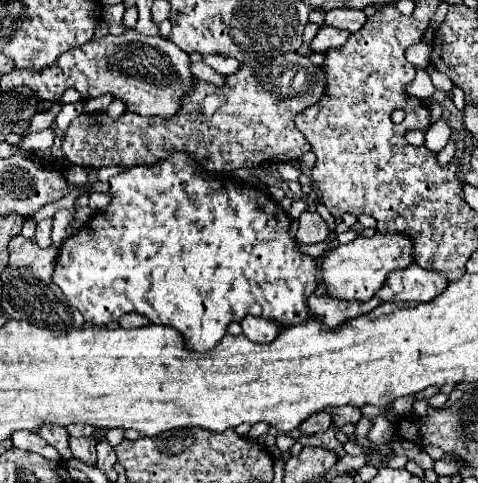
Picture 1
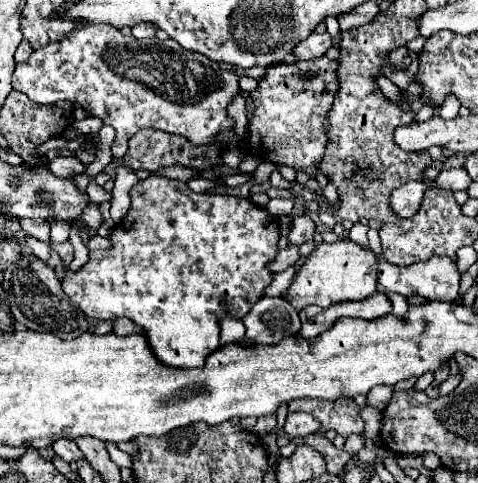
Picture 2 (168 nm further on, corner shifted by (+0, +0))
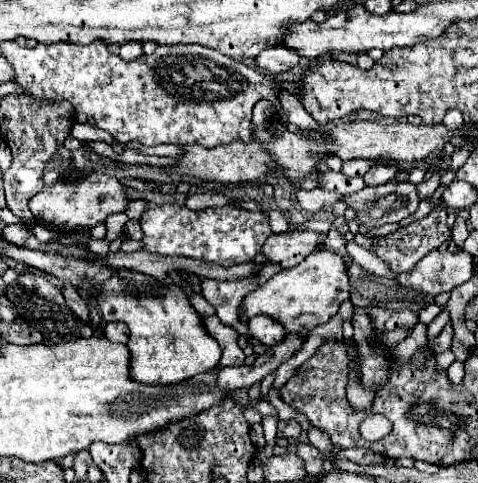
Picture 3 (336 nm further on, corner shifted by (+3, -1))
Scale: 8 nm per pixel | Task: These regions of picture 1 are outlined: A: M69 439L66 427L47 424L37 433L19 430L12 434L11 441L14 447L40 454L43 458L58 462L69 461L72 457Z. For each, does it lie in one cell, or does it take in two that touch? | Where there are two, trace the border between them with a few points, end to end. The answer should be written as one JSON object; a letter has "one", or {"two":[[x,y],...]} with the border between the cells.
{"A":{"two":[[36,434],[40,435],[56,450],[61,460]]}}

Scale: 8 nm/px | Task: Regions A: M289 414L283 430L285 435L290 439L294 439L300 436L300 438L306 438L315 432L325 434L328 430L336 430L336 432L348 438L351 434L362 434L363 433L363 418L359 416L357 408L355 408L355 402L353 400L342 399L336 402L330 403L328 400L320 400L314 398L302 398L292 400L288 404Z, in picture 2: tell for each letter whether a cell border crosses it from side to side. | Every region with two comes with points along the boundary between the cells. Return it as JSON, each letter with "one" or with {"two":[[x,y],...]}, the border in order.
{"A":{"two":[[289,413],[291,411],[310,413],[320,423],[319,431]]}}

